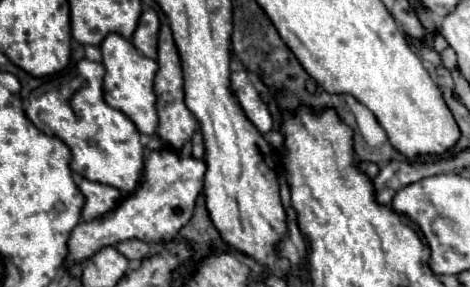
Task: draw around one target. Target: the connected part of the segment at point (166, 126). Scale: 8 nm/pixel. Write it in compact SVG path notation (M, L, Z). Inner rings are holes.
M161 25L159 31L159 73L155 77L155 93L157 93L157 113L159 113L159 135L163 141L173 145L175 149L181 149L187 139L195 133L199 127L197 119L185 105L185 93L183 93L183 71L181 71L181 57L173 41L173 33L169 25Z

